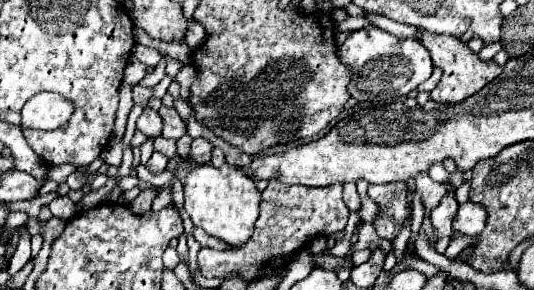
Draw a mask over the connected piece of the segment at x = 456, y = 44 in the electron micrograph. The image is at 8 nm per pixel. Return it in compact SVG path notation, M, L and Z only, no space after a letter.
M427 30L421 32L421 44L429 50L431 60L435 66L439 66L443 70L443 78L439 82L439 86L431 92L431 100L437 100L441 104L459 104L465 98L473 96L475 92L479 92L481 88L485 88L485 84L489 84L495 76L499 76L499 72L503 70L501 66L497 66L493 60L491 62L483 62L477 54L473 54L469 50L467 44L463 44L459 38L455 36L445 36L445 34L431 34Z

